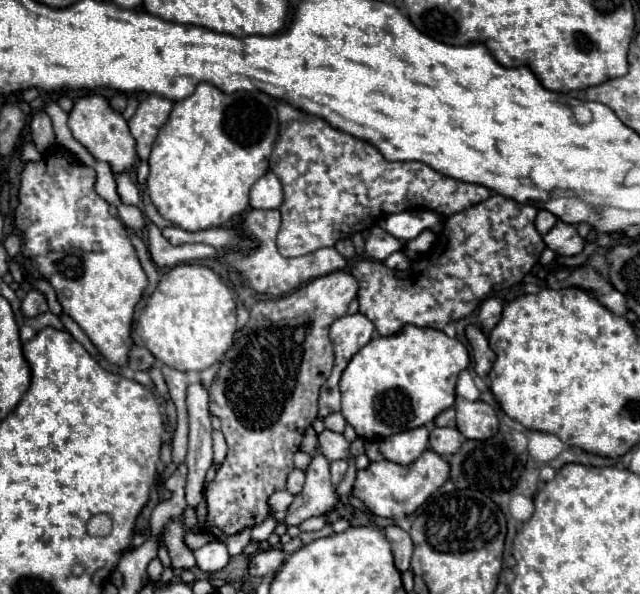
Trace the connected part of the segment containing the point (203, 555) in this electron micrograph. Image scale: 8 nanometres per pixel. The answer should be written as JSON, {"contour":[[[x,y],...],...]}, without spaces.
{"contour":[[[215,541],[215,543],[207,543],[201,549],[193,551],[195,559],[197,559],[197,567],[205,573],[215,573],[219,569],[223,569],[229,561],[229,553],[225,543]]]}

